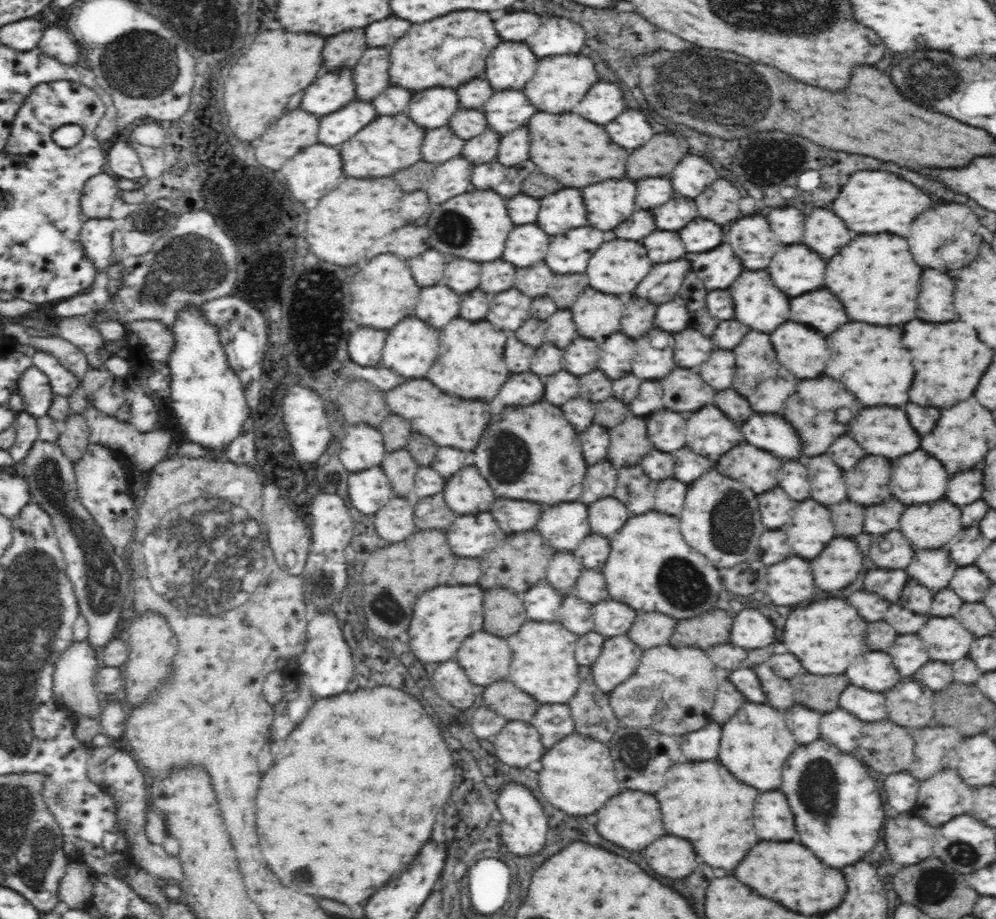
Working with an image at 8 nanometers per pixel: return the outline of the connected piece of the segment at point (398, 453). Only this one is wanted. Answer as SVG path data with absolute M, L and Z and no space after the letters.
M406 448L396 449L390 451L390 454L385 454L380 467L386 473L396 494L406 496L406 494L410 494L410 490L414 490L416 470L419 468Z

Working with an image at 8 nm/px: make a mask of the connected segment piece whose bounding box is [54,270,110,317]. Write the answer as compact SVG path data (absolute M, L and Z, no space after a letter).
M102 270L96 274L94 284L85 292L78 293L68 299L60 301L54 308L59 317L80 316L80 314L90 315L104 308L106 300L110 298L107 292L107 273Z

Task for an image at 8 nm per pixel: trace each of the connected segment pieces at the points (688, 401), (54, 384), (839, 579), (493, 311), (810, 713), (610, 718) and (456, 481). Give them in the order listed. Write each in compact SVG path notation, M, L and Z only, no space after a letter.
M676 368L664 380L664 406L674 412L690 412L704 404L714 404L714 390L694 372Z
M37 350L33 356L33 366L46 374L54 395L67 397L72 392L78 392L80 380L66 370L50 353Z
M834 538L810 564L818 588L840 590L860 574L862 552L852 540Z
M516 288L494 294L486 320L502 330L518 330L522 322L530 316L530 298L520 294Z
M794 706L786 710L786 724L790 726L796 742L800 744L808 744L820 738L820 718L822 718L820 712L802 706Z
M580 666L580 688L568 702L575 722L575 732L592 736L600 742L610 740L620 727L608 702L609 693L600 690L594 682L591 668Z
M474 466L462 468L448 480L444 488L444 498L448 506L460 514L488 512L496 500L494 490Z

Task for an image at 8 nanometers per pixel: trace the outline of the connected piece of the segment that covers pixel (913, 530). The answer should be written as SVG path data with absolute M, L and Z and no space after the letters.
M938 500L904 510L900 530L920 550L940 548L962 530L960 508L948 500Z

